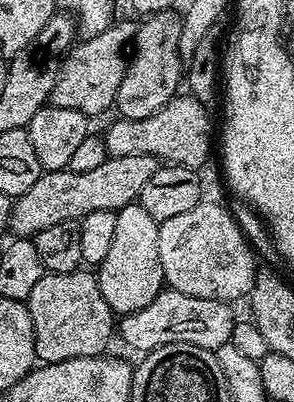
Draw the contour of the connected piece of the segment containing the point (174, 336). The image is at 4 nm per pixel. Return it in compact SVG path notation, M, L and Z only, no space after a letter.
M162 288L147 308L139 308L139 312L131 312L120 319L119 338L140 352L154 350L163 344L195 344L215 352L220 346L230 345L235 321L233 309L228 302L203 300L199 296Z

